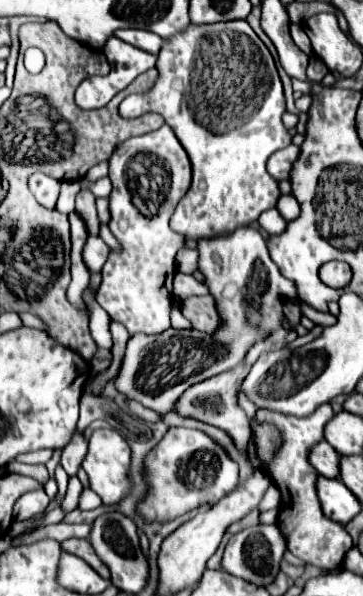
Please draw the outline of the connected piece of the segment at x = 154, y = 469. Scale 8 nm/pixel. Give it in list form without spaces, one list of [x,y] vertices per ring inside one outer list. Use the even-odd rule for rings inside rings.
[[[171,427],[163,441],[147,455],[147,479],[151,493],[139,505],[141,515],[151,521],[171,521],[199,505],[217,503],[239,483],[239,465],[207,433]]]

